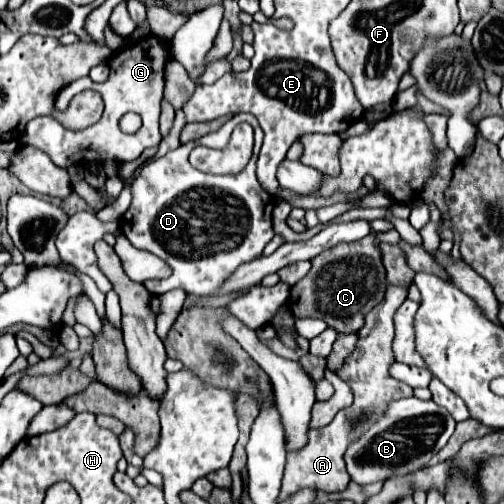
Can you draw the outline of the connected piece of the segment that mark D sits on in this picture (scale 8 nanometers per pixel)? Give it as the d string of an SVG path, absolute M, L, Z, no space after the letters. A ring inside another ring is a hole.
M235 114L227 124L223 124L219 132L211 132L199 140L181 144L177 150L167 152L165 158L151 160L143 166L141 174L131 184L133 202L119 222L121 232L135 248L153 252L173 270L173 274L165 280L143 282L151 294L159 296L173 288L183 288L187 294L197 296L219 294L225 280L241 264L251 262L263 254L263 248L275 236L275 232L271 222L273 196L269 196L255 178L255 162L261 142L263 130L257 118L251 114ZM241 122L249 122L253 126L254 148L247 166L239 174L213 176L189 164L189 152L197 144L209 148L225 148L231 140L233 128ZM213 228L215 234L209 236ZM215 236L219 236L219 240L215 240Z

